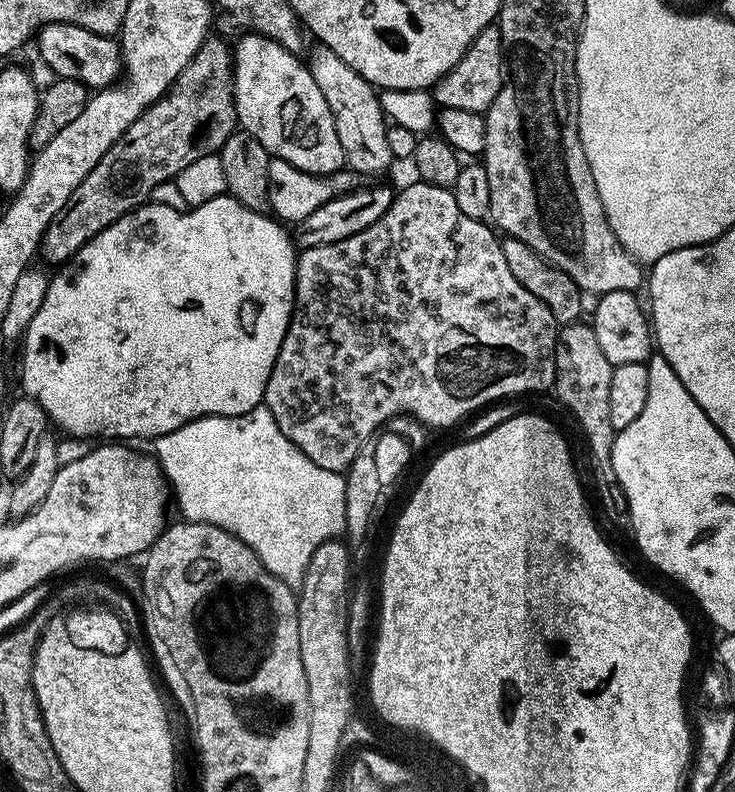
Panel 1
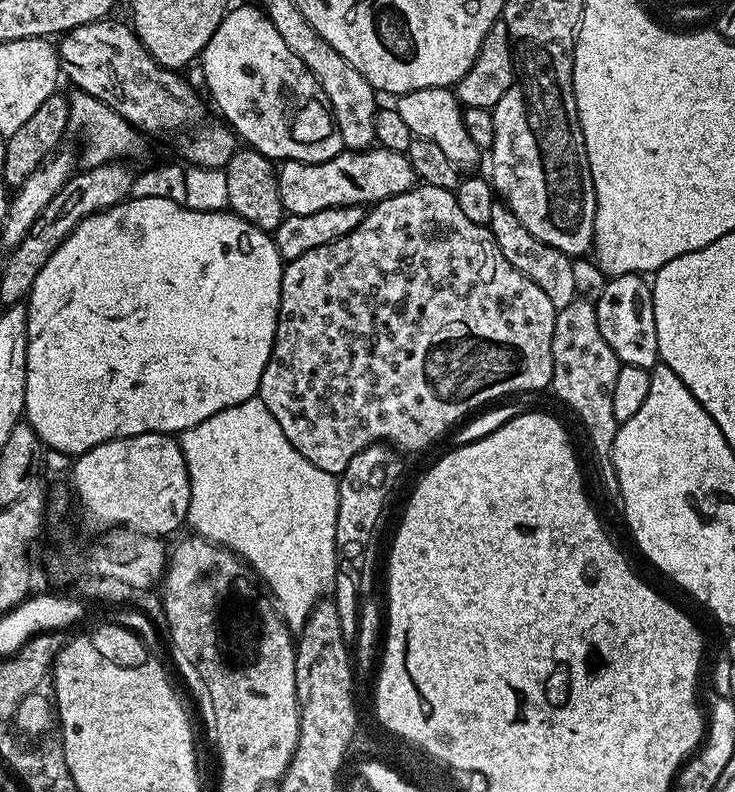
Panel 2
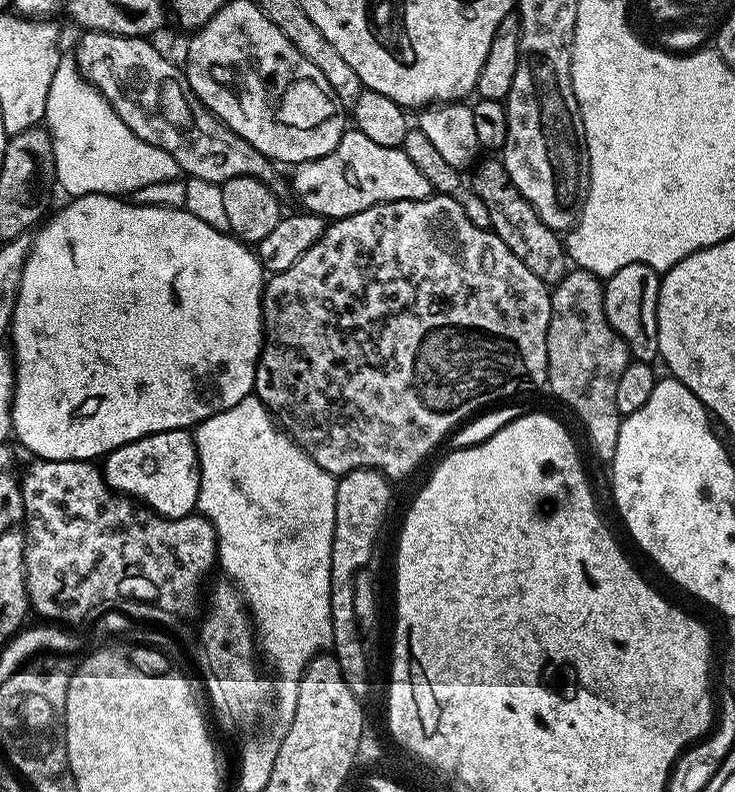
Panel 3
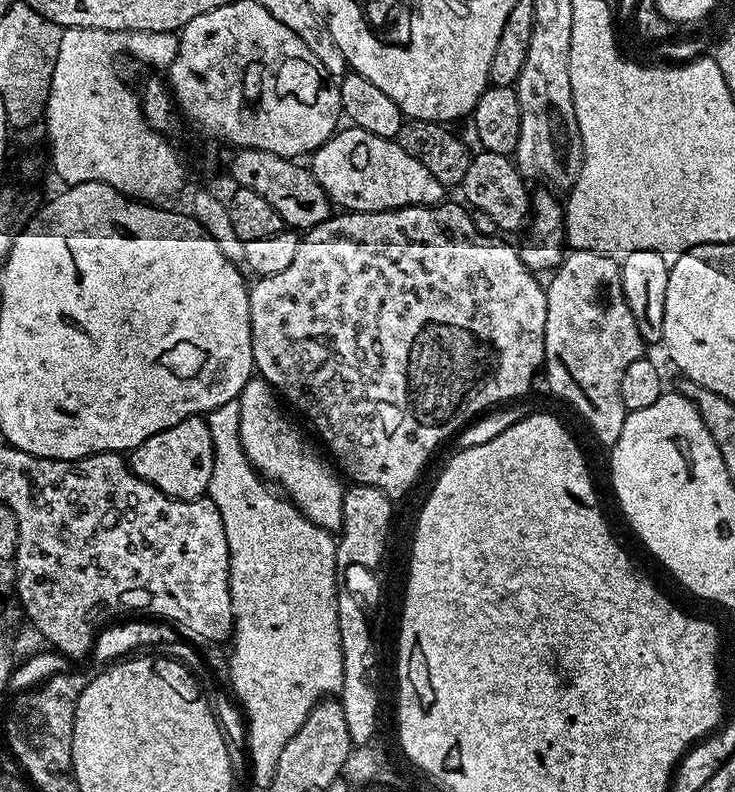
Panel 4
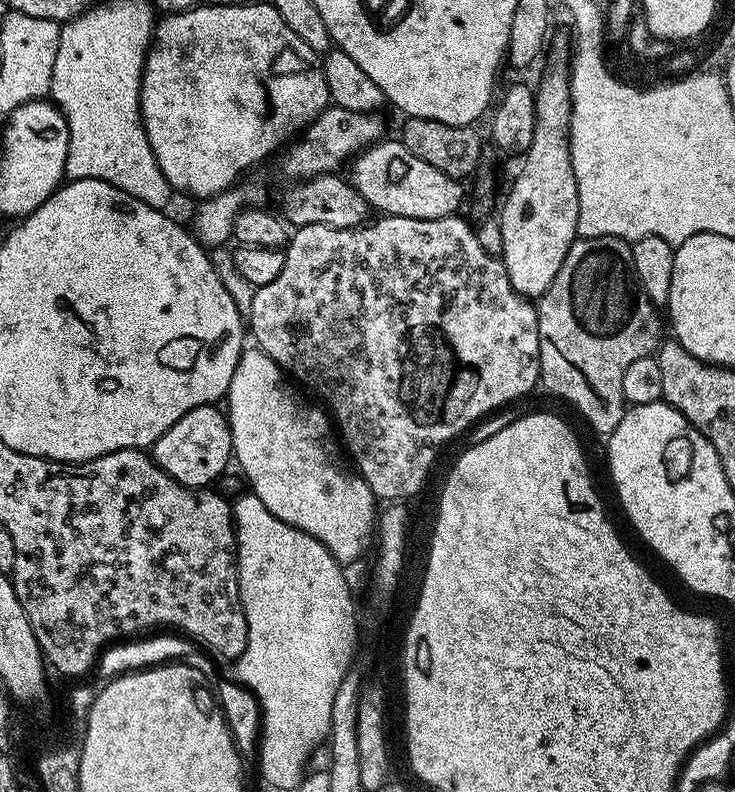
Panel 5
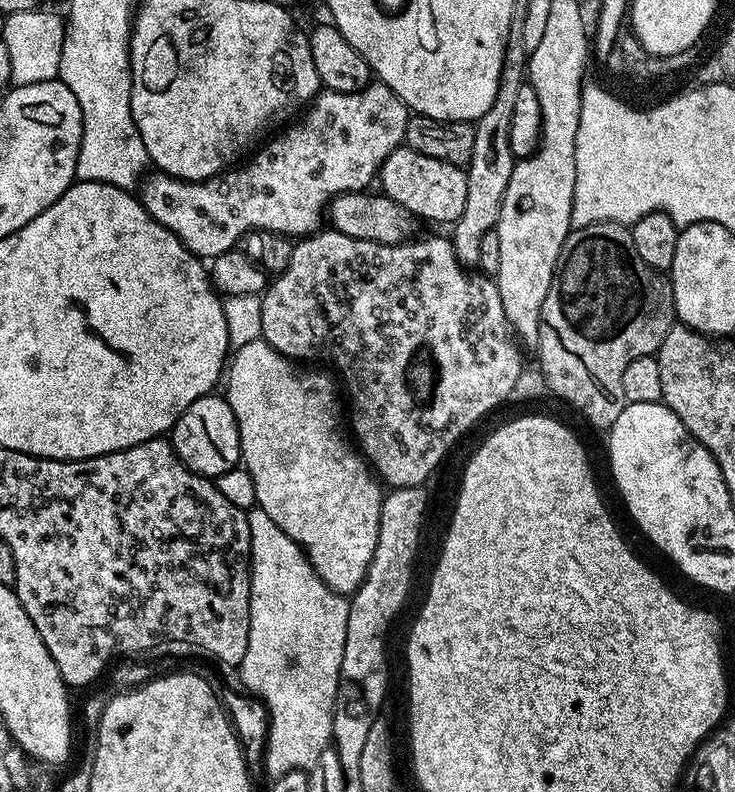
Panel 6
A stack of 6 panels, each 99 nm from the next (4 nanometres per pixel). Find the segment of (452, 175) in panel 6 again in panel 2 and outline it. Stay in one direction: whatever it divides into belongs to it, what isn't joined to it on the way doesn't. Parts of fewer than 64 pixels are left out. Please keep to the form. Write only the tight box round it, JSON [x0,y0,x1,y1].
[278,146,418,214]

